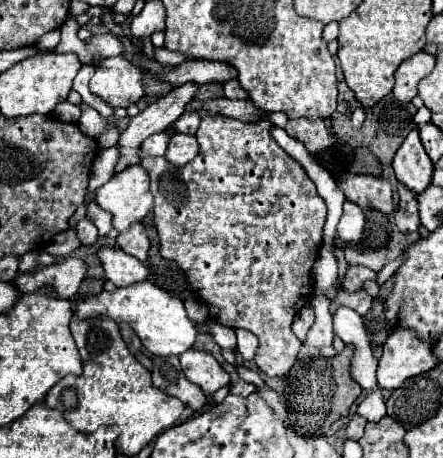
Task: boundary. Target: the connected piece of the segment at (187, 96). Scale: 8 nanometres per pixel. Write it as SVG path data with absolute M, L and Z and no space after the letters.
M182 84L178 88L172 88L166 96L158 98L150 106L146 106L138 116L130 118L126 130L120 134L120 140L118 140L120 158L114 174L122 172L130 164L140 162L140 156L138 156L140 144L154 132L168 130L172 122L178 120L178 116L184 112L186 104L192 100L196 92L198 92L198 84Z

